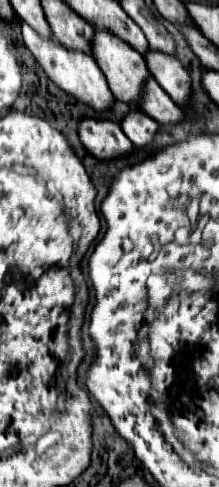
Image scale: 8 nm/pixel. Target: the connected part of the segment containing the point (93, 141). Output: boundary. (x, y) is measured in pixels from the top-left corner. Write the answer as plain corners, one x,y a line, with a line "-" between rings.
83,118
79,124
79,138
85,148
99,160
115,160
135,152
121,126
111,120

